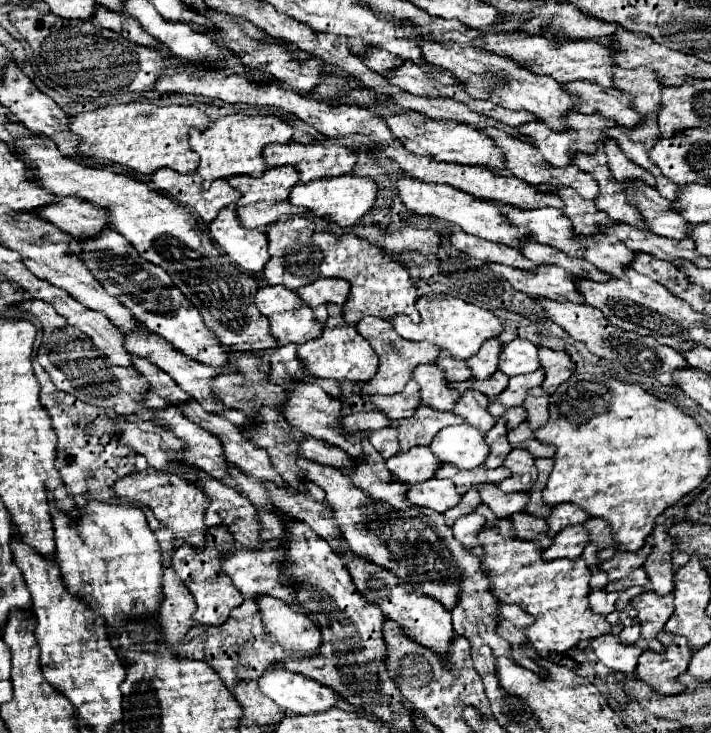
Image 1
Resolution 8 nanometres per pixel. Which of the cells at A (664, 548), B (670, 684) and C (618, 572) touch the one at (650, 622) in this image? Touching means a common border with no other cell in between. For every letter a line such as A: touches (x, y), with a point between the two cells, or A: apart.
A: touches (660, 594)
B: touches (654, 650)
C: apart

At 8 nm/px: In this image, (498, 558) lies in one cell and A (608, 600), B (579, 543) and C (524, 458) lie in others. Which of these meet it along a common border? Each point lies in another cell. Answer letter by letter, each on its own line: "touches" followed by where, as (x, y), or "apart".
A: touches (590, 606)
B: touches (556, 558)
C: apart

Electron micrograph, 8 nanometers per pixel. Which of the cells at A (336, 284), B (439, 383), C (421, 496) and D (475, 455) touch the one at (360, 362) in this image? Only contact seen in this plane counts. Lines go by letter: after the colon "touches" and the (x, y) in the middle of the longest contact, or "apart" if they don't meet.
A: touches (332, 303)
B: apart
C: apart
D: apart

